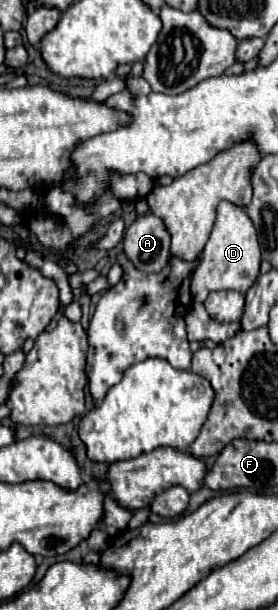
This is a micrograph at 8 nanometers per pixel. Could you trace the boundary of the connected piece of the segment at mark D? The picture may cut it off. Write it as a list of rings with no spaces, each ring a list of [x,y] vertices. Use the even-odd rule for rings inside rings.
[[[221,201],[217,207],[217,219],[215,227],[211,231],[211,237],[201,253],[201,263],[193,273],[191,281],[191,295],[195,303],[203,303],[211,291],[221,289],[235,289],[245,293],[253,281],[259,275],[259,263],[261,263],[261,251],[257,241],[257,231],[245,213],[243,207],[233,205],[229,201]]]

